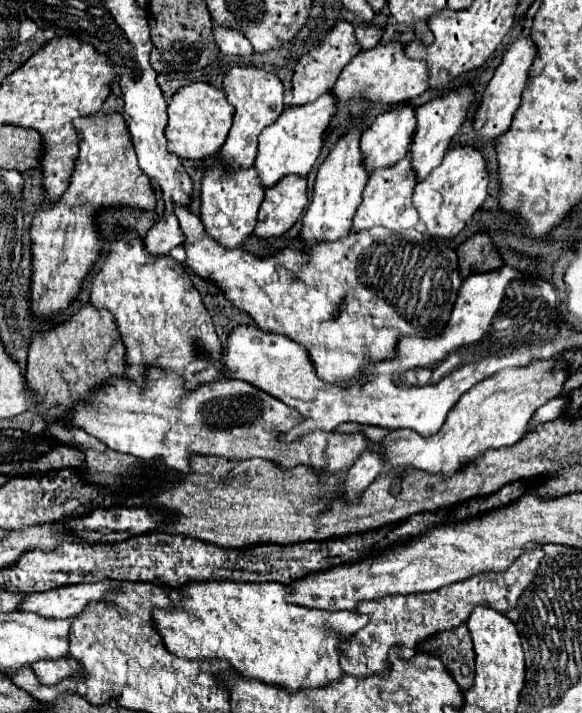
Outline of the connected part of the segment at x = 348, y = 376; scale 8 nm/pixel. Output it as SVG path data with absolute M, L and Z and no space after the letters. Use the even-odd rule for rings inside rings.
M373 227L369 231L349 233L337 243L319 243L305 253L287 247L267 259L253 257L243 249L225 249L209 237L187 241L185 251L185 263L197 275L213 281L227 299L247 311L263 331L285 335L303 345L313 359L319 379L325 383L353 383L369 363L387 361L397 355L397 343L405 335L441 335L461 287L455 249L423 235L419 229L397 233L385 227Z

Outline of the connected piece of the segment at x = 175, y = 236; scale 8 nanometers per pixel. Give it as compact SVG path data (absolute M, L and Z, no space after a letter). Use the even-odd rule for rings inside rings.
M167 209L165 215L149 229L149 233L143 241L145 251L155 257L169 255L169 251L181 243L183 243L183 233L181 233L177 217L173 215L171 209Z

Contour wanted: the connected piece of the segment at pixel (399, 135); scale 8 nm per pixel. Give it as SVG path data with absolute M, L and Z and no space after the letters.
M397 107L381 113L361 135L361 155L367 173L391 167L409 153L415 131L413 107Z

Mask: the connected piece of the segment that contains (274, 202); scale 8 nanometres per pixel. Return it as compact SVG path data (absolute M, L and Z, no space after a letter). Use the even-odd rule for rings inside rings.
M289 177L281 187L265 191L265 199L259 209L255 235L259 239L273 239L287 233L301 217L307 205L307 179Z

